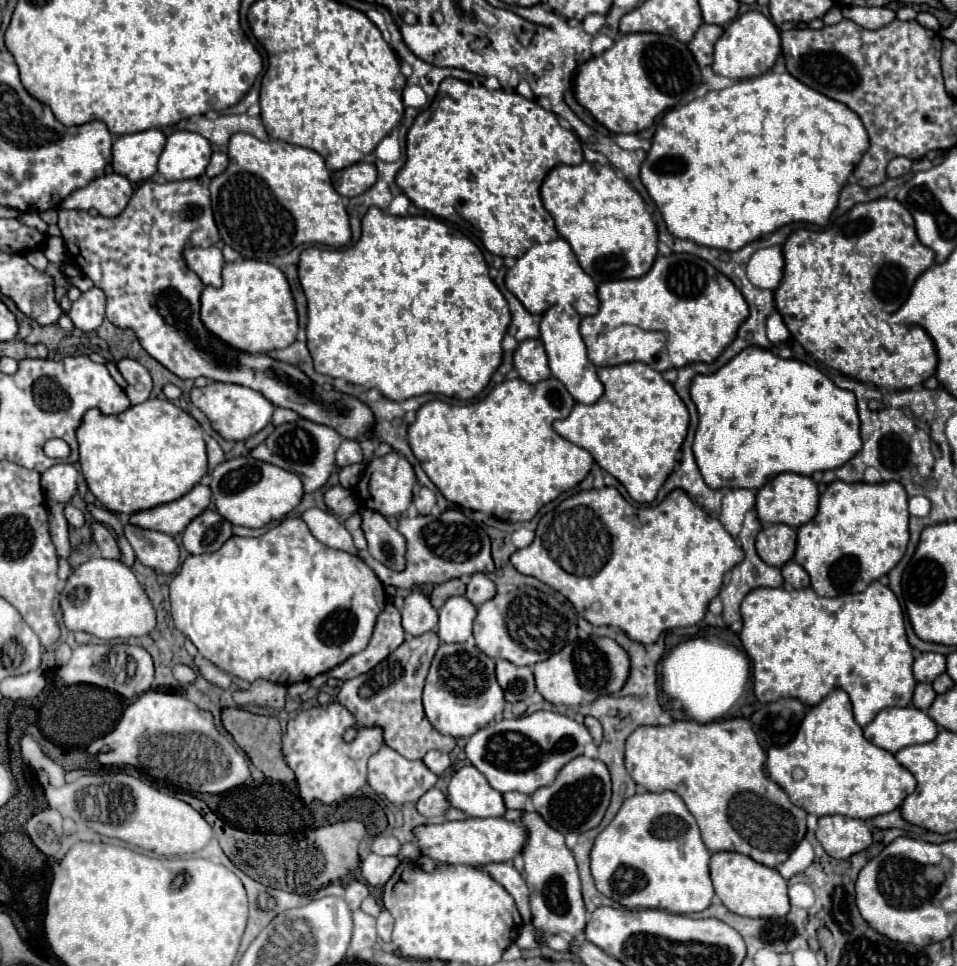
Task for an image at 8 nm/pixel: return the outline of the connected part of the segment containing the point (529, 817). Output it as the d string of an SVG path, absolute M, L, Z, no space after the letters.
M523 811L521 827L527 833L527 841L521 849L521 857L525 861L525 879L531 891L531 913L533 925L543 933L553 935L565 931L569 935L577 935L583 931L587 923L587 911L581 899L581 885L577 875L577 863L573 853L565 845L565 837L551 829L543 817L535 811Z

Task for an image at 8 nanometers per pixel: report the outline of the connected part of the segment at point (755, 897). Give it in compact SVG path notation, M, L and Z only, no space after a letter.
M733 851L713 853L709 861L709 871L711 871L715 895L729 911L750 918L785 917L789 913L787 881L779 875L779 871Z

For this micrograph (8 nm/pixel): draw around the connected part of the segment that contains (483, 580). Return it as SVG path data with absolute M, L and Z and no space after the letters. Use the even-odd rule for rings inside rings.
M473 573L471 575L471 581L467 583L467 593L465 597L475 605L479 607L483 601L491 599L495 595L495 583L483 575L483 573Z

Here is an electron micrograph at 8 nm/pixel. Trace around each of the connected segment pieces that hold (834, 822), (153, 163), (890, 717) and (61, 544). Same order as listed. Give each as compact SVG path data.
M843 815L819 817L815 835L827 855L833 859L847 859L871 845L871 829L867 823Z
M159 129L121 135L113 143L111 167L115 173L125 175L131 183L145 181L157 171L157 159L163 145L165 135Z
M909 705L879 711L875 719L863 729L863 735L873 745L889 753L897 753L903 747L933 741L937 731L939 727L925 711Z
M53 465L41 473L41 487L48 503L49 527L51 539L57 547L61 559L69 557L69 537L67 537L67 519L64 508L77 491L77 469L75 465Z

